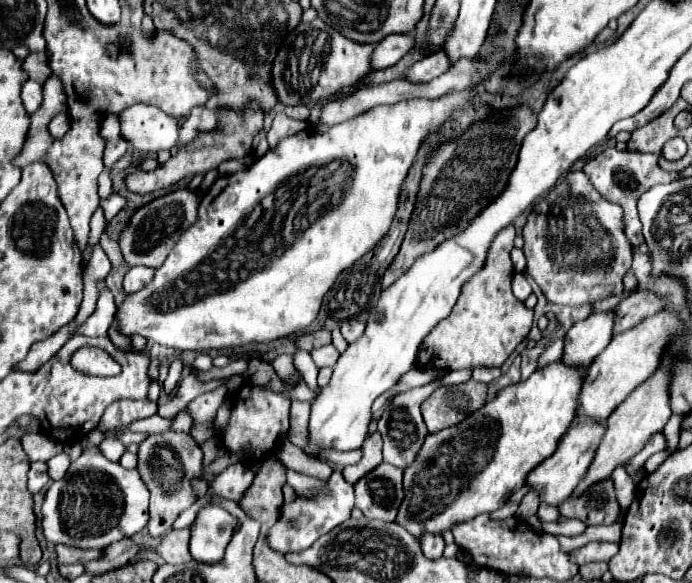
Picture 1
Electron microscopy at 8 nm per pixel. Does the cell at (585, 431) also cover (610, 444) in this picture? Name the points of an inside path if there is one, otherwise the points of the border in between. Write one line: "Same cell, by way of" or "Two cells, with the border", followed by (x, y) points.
Two cells, with the border (571, 498), (573, 491), (584, 477), (588, 466), (594, 459), (595, 451), (606, 431), (605, 423)

